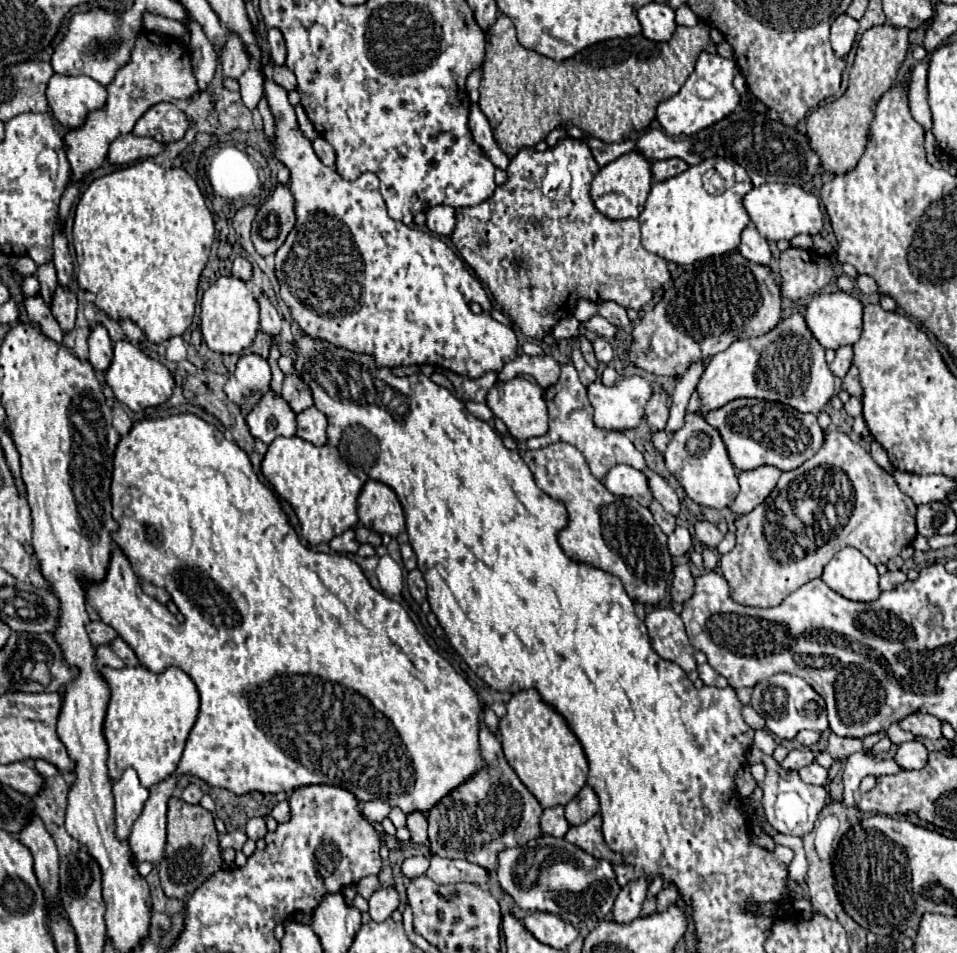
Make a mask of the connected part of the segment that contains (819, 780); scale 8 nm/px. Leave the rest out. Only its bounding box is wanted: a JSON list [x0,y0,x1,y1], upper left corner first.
[800,764,828,786]

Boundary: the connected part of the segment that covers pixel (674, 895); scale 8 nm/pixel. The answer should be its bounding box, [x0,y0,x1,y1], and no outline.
[656,882,678,912]

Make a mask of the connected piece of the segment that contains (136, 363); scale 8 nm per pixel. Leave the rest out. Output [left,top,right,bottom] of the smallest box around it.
[106,340,176,412]

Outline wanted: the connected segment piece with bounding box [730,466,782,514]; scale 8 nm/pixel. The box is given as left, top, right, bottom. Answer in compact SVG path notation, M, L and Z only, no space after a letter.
M760 466L754 470L738 472L740 492L738 492L736 500L730 504L730 510L736 514L752 512L774 490L780 474L782 474L782 470L772 468L772 466Z

